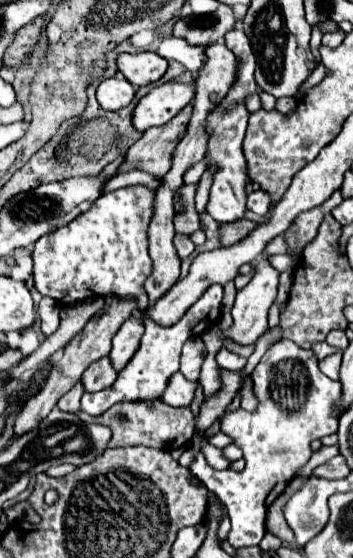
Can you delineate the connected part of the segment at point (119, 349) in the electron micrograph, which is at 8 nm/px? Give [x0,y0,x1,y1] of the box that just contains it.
[108,319,144,371]

